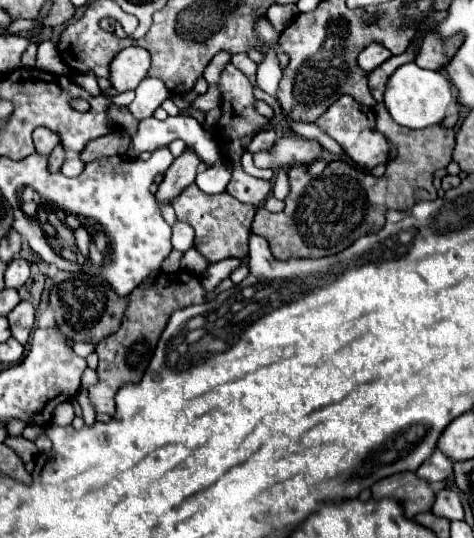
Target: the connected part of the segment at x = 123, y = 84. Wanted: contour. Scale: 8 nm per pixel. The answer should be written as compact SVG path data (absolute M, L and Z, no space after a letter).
M130 46L116 54L110 64L110 86L116 92L136 90L136 86L146 78L150 68L150 56L144 48Z

